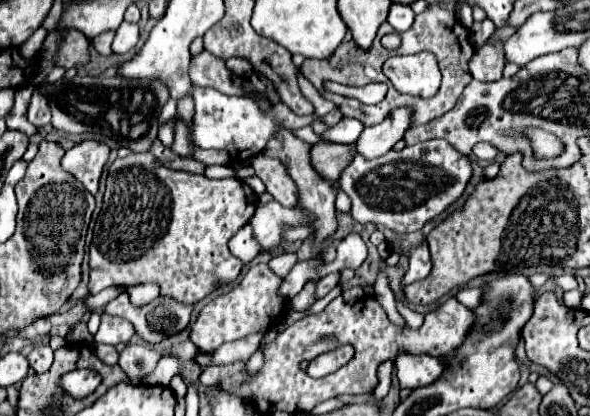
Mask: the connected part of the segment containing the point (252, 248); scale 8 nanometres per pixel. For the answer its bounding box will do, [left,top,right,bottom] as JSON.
[229,226,259,264]

